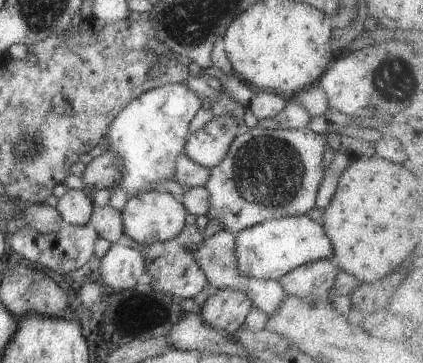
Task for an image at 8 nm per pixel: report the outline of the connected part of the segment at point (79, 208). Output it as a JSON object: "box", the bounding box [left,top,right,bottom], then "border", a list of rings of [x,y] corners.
{"box":[57,189,95,225],"border":[[[68,189],[68,192],[60,198],[57,210],[66,224],[86,225],[91,223],[95,207],[91,193],[85,189]]]}

